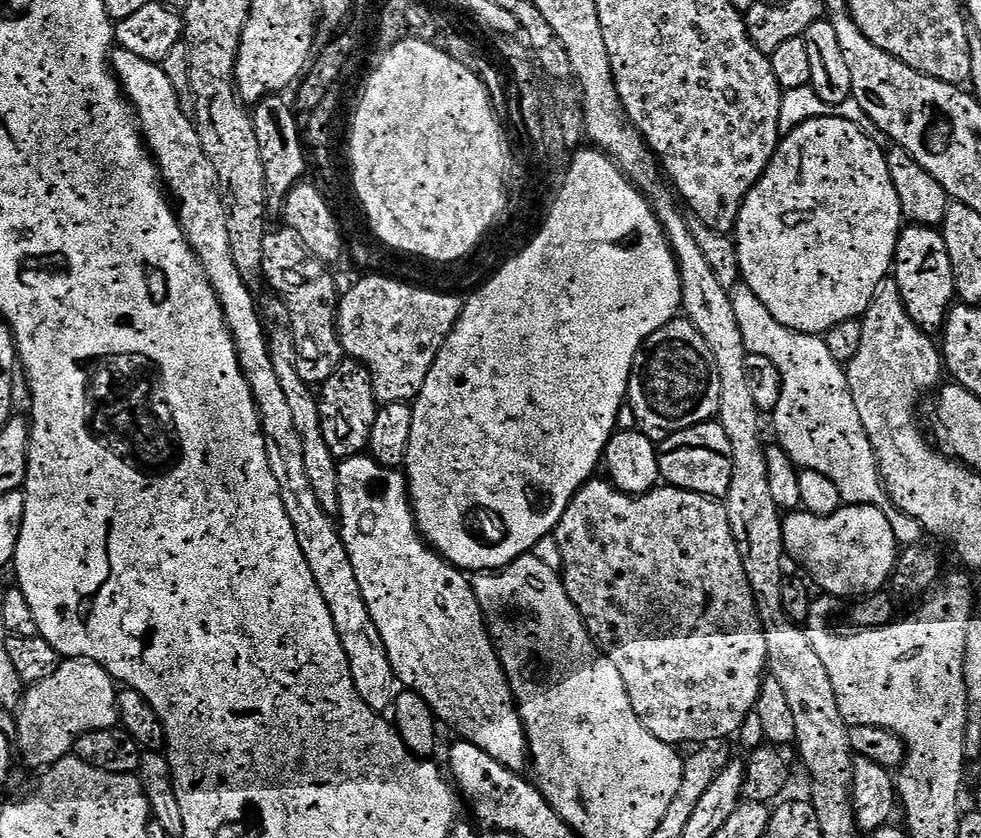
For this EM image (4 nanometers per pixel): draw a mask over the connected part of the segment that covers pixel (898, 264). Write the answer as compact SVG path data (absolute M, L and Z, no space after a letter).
M905 227L896 243L897 254L894 261L894 279L904 308L914 323L929 334L935 333L935 328L937 331L948 319L948 309L953 307L954 297L957 295L950 254L942 251L939 243L932 244L935 236L937 239L935 227Z

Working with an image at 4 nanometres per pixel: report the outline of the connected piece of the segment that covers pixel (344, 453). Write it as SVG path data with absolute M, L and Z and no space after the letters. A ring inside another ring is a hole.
M342 362L334 374L318 388L320 418L318 427L322 430L322 438L337 461L346 460L349 456L361 455L367 449L370 430L374 426L374 418L378 411L378 401L372 395L372 378L364 365L355 362Z

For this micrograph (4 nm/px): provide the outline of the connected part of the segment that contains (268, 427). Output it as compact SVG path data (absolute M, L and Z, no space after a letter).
M257 398L256 410L260 418L260 426L268 445L268 461L272 467L274 478L278 482L278 490L282 502L286 506L286 514L296 531L298 546L310 566L310 574L314 574L314 582L336 619L340 630L340 641L344 643L344 652L354 669L356 691L368 694L375 686L376 680L384 676L385 669L367 668L368 660L385 659L384 643L368 613L366 602L362 598L362 590L358 586L358 578L354 574L354 566L348 561L348 552L344 549L344 539L340 537L333 517L325 512L318 502L304 469L304 451L300 435L294 426L294 414L290 414L288 404L264 404Z

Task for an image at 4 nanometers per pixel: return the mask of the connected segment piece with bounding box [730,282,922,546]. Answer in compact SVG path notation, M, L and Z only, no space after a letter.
M738 283L730 289L730 297L734 310L734 318L738 330L742 334L742 342L747 353L762 355L777 367L781 374L781 394L777 406L770 413L772 424L776 427L775 438L784 452L797 469L809 468L834 482L838 494L845 505L873 504L882 514L886 514L886 522L890 522L890 530L894 530L897 541L901 545L917 543L922 536L920 523L910 518L894 501L888 497L884 490L884 482L880 479L880 468L876 464L876 455L868 441L866 430L858 418L858 410L854 410L854 398L850 394L848 373L837 360L830 358L830 350L826 350L826 342L819 335L810 332L795 332L793 328L782 326L762 306L762 302L750 290L746 283Z

